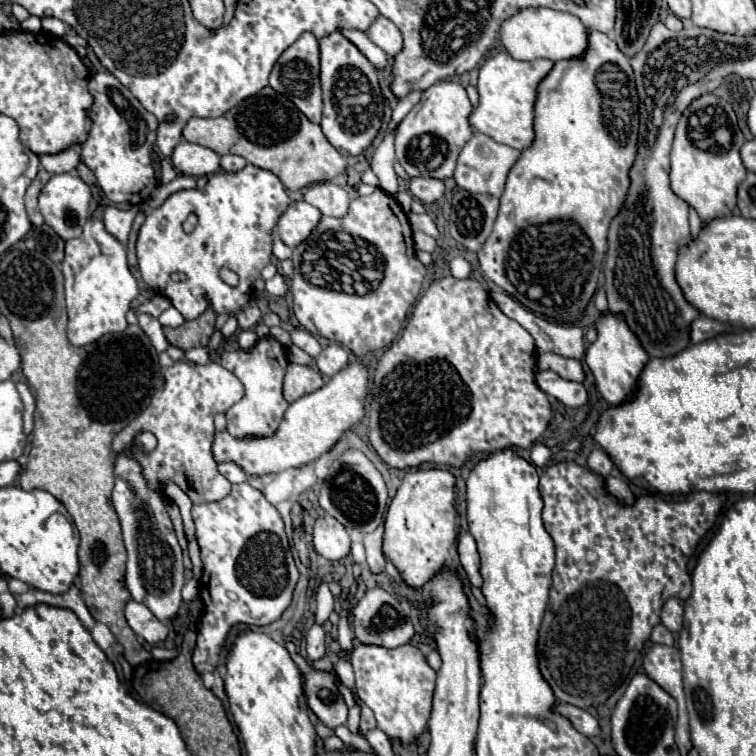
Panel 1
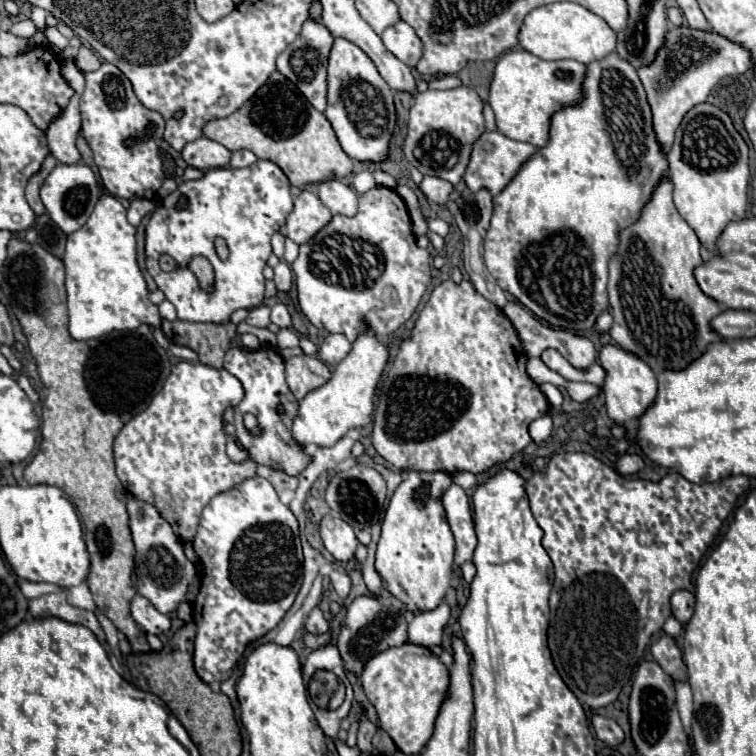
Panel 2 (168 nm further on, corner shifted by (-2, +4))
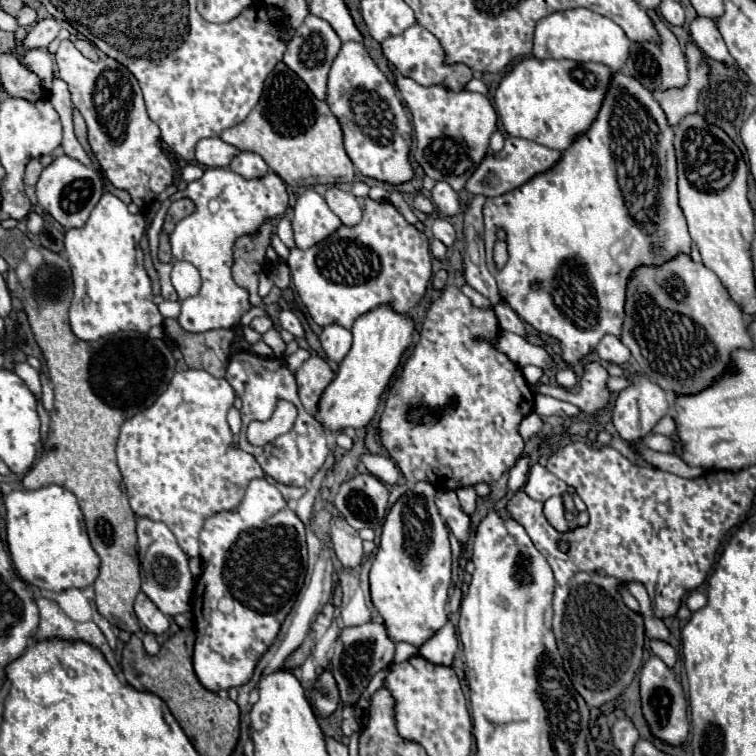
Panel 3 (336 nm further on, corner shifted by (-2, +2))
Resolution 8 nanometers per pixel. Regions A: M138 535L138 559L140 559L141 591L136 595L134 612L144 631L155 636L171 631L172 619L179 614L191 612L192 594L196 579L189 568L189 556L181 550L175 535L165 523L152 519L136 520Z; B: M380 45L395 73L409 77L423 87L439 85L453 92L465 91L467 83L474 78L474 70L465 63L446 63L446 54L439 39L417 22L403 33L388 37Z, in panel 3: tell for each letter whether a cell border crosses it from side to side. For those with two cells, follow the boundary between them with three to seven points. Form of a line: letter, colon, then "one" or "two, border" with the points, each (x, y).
A: two, border (142, 589), (142, 592), (171, 619)
B: one

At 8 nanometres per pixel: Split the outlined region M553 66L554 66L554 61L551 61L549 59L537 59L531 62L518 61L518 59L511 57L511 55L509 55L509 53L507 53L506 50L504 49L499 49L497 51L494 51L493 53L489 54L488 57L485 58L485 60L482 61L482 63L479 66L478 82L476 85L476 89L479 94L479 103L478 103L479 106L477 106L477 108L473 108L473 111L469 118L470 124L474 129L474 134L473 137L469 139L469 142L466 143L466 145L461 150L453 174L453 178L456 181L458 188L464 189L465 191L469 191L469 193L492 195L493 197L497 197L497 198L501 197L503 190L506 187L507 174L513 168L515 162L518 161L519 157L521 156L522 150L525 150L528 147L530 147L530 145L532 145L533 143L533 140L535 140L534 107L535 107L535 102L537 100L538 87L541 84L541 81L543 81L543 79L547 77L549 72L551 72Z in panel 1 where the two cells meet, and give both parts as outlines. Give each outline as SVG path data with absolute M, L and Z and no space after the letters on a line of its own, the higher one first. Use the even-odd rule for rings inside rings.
M504 49L489 54L478 70L476 89L479 94L479 106L473 108L469 118L474 132L488 135L497 143L504 143L517 150L530 147L535 140L534 107L538 87L553 66L554 61L549 59L518 61Z
M474 132L473 137L461 150L453 174L457 187L469 193L492 195L500 198L506 187L507 174L521 156L522 150L514 149L504 143L497 143L492 137Z

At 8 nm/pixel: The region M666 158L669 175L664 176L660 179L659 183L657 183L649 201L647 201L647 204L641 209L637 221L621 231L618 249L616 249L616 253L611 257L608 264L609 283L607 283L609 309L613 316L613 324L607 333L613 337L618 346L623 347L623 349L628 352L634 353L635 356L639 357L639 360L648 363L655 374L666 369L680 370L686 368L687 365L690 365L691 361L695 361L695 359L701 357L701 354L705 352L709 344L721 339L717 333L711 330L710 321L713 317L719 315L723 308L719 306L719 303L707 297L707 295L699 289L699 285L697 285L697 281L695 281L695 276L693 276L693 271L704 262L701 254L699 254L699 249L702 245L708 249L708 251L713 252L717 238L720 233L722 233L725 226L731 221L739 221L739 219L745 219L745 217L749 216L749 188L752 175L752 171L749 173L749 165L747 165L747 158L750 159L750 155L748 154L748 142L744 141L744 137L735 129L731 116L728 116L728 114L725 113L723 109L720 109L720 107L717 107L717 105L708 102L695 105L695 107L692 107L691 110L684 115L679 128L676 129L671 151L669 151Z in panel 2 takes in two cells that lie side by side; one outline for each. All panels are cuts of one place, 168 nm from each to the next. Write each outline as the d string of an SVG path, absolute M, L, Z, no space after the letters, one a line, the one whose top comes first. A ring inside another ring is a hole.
M708 102L699 103L684 115L676 129L671 151L666 156L673 188L673 202L679 214L695 231L708 251L731 221L749 216L749 188L752 171L747 165L748 142L735 129L731 116Z
M664 176L654 188L649 201L641 209L635 223L625 227L619 235L619 246L608 264L607 292L613 324L607 332L618 346L634 353L639 360L652 367L655 374L662 370L680 370L695 361L709 344L720 340L713 332L710 321L723 310L719 303L707 297L693 276L694 269L704 262L697 234L675 208L670 176Z

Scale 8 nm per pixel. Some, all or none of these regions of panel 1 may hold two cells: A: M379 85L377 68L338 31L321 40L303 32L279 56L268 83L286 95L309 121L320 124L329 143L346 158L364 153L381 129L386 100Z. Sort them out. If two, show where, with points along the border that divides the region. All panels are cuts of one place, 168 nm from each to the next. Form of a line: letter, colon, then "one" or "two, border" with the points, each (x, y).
A: two, border (319, 40), (319, 81), (322, 100), (320, 123)

